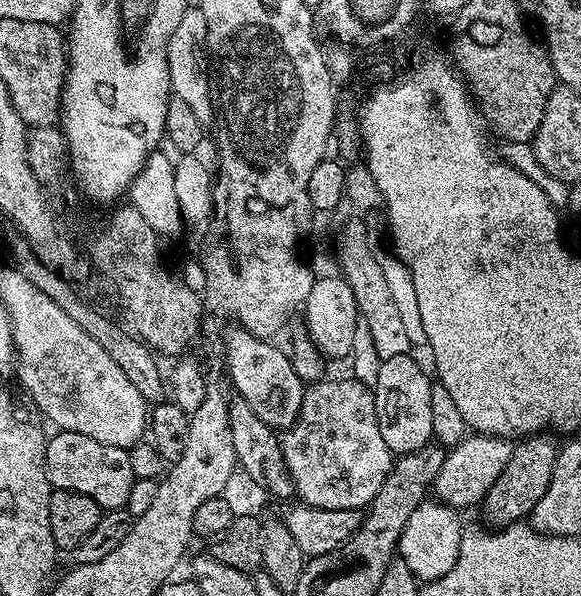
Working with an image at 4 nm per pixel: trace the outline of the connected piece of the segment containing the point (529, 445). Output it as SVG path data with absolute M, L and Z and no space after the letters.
M530 435L518 440L513 446L511 460L499 479L491 483L491 491L487 491L483 502L483 509L489 512L489 517L494 521L494 526L504 527L524 522L532 514L535 503L543 499L548 484L551 483L553 465L557 462L559 452L558 442L553 442L549 435Z

